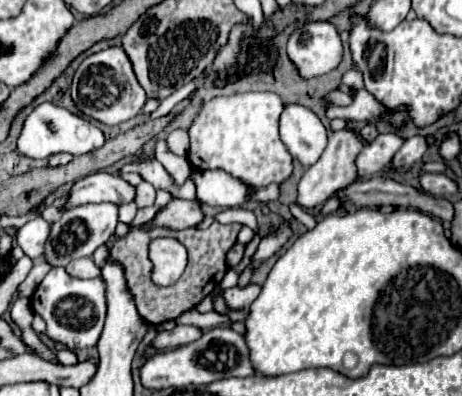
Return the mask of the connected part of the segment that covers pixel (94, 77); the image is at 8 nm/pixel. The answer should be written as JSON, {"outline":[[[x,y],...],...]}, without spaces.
{"outline":[[[108,47],[100,53],[94,53],[86,57],[80,67],[74,73],[72,81],[72,99],[80,113],[104,123],[104,125],[118,125],[122,121],[128,121],[136,117],[144,103],[146,103],[146,91],[138,85],[134,77],[132,63],[122,47]]]}

